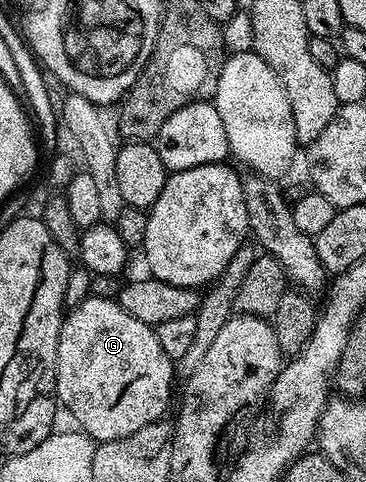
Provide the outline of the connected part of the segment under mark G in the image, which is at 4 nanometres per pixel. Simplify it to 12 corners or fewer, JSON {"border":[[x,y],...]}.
{"border":[[88,294],[65,315],[56,399],[93,441],[174,404],[155,327]]}

